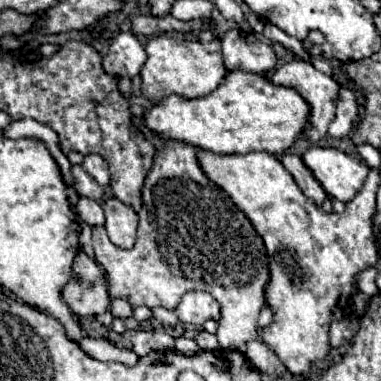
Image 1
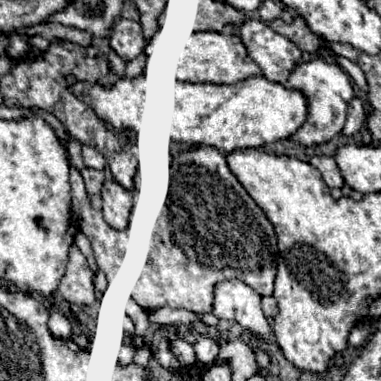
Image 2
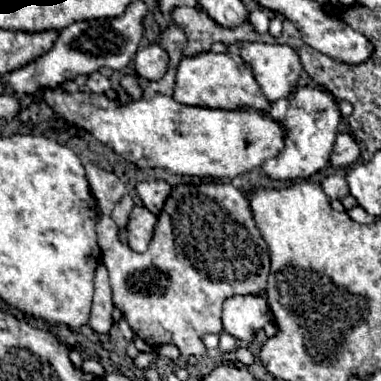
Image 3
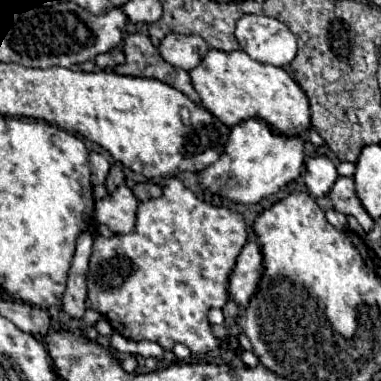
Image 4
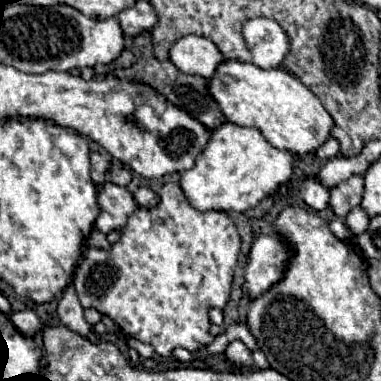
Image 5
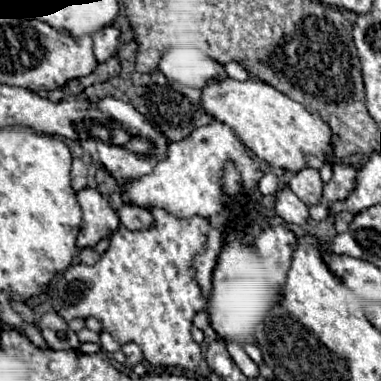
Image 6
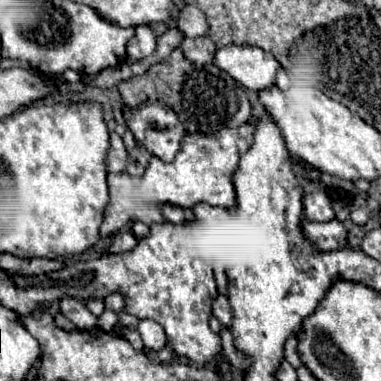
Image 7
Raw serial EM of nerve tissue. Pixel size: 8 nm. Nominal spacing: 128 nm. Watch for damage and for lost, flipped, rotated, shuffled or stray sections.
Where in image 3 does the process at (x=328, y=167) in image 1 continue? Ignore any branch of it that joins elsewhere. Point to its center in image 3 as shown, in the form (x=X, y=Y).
(x=379, y=185)

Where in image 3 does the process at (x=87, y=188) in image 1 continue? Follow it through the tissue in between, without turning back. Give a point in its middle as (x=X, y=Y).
(x=122, y=212)

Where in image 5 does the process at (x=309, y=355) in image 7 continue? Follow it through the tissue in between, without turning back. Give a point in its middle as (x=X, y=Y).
(x=322, y=327)

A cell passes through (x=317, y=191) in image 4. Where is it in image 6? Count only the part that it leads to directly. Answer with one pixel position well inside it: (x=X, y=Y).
(x=289, y=206)

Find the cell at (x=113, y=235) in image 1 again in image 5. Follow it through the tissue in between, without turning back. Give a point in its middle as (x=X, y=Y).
(x=116, y=204)

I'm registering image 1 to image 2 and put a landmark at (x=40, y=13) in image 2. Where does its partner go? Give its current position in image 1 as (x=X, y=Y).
(x=49, y=26)

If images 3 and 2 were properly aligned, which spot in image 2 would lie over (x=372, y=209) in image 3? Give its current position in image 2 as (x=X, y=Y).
(x=375, y=197)

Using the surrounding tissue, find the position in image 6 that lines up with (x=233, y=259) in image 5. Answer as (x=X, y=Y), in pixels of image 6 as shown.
(x=218, y=262)

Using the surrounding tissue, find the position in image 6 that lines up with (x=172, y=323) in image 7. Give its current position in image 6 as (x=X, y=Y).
(x=148, y=338)

